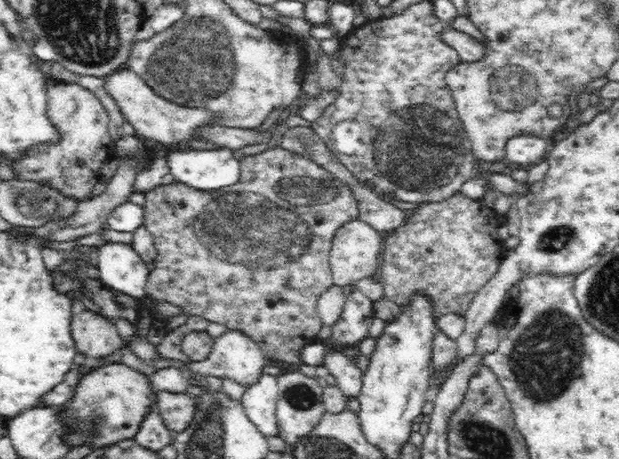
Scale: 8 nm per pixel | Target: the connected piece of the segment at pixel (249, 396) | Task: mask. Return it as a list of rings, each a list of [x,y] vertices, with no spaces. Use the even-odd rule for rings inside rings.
[[[263,373],[242,395],[243,410],[263,436],[280,436],[280,427],[276,416],[276,405],[280,393],[275,375]]]

